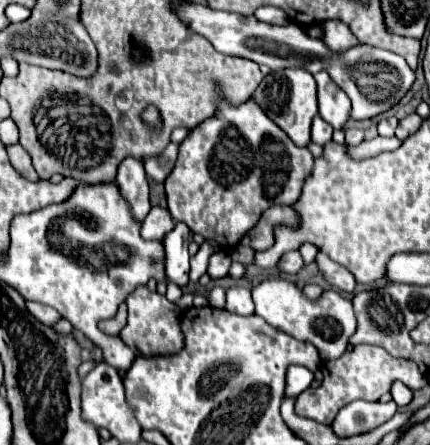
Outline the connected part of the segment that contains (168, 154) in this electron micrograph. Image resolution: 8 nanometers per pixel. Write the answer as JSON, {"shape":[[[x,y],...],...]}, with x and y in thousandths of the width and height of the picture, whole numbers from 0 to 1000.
{"shape":[[[395,321],[391,335],[372,348],[372,353],[349,353],[344,362],[335,362],[335,380],[340,393],[349,402],[358,402],[363,411],[381,411],[381,402],[400,389],[400,375],[409,371],[409,353],[414,353],[414,321]]]}

